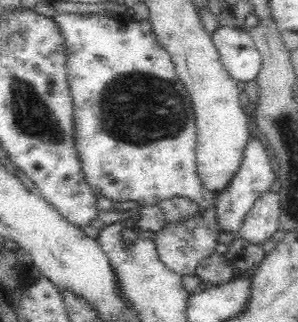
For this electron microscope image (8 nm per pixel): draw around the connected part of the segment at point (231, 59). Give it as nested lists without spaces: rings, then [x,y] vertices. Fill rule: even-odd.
[[[219,25],[211,33],[211,39],[233,79],[248,82],[257,77],[261,69],[261,54],[246,29]]]

